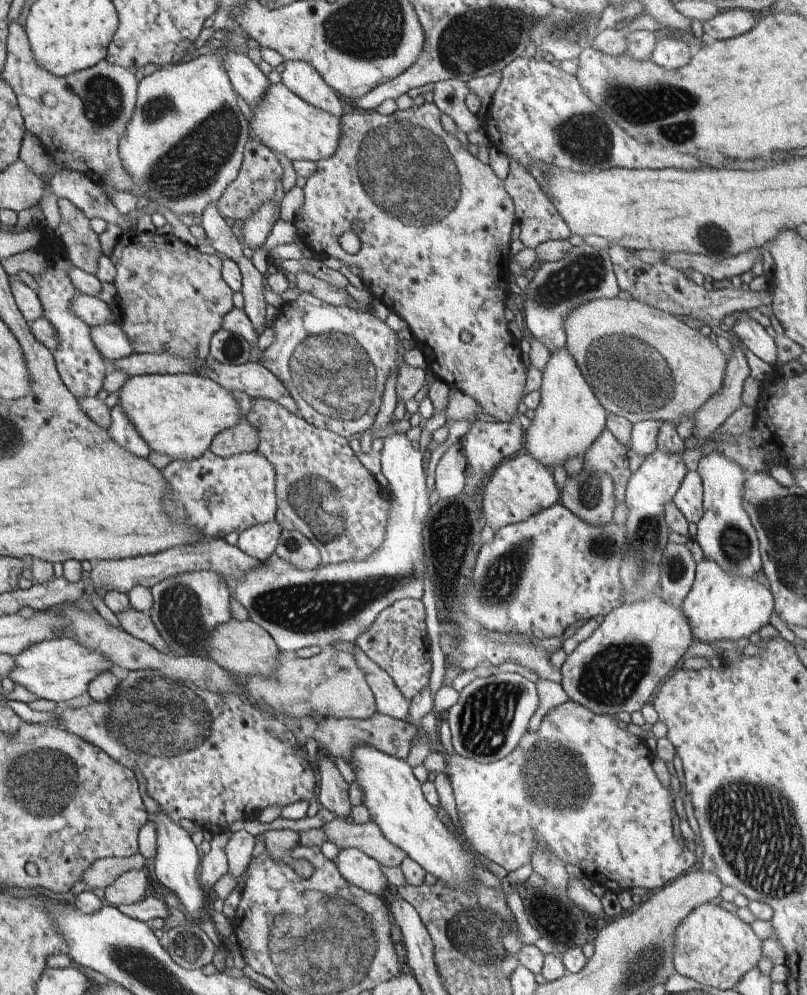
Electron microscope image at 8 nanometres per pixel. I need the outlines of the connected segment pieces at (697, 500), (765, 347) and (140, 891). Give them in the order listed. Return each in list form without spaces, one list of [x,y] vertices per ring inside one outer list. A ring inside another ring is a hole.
[[[688,472],[679,490],[673,497],[673,502],[682,512],[689,524],[698,523],[704,515],[703,482],[698,472]]]
[[[744,311],[738,312],[732,332],[736,332],[742,343],[760,360],[770,366],[778,365],[778,339],[767,334],[765,328],[746,316]]]
[[[130,870],[120,874],[114,882],[105,889],[108,905],[120,907],[139,902],[145,898],[148,890],[148,874],[145,870]]]

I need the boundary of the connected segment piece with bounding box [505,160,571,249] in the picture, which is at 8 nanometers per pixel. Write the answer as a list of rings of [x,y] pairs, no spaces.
[[[509,160],[510,173],[505,179],[506,190],[512,198],[515,207],[515,225],[520,228],[519,240],[526,248],[535,249],[547,241],[568,240],[571,235],[568,224],[558,214],[558,210],[549,202],[536,180],[528,172],[527,168],[520,166],[516,160]]]

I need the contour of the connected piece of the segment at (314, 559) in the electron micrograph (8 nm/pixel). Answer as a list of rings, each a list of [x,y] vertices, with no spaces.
[[[285,529],[280,534],[278,546],[275,547],[275,555],[300,570],[319,568],[322,562],[318,548],[311,544],[306,536],[300,532],[286,531]]]

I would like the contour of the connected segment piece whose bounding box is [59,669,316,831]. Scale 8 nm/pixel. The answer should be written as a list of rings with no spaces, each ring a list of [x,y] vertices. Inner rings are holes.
[[[139,669],[129,672],[126,680],[122,680],[117,692],[109,702],[95,702],[88,706],[78,708],[69,708],[65,714],[61,716],[60,725],[65,726],[69,731],[73,730],[77,735],[94,744],[103,752],[106,752],[110,758],[116,760],[119,764],[124,765],[134,772],[142,774],[146,779],[146,792],[150,798],[154,799],[160,809],[164,810],[164,814],[174,820],[176,824],[182,819],[191,820],[198,827],[210,828],[215,831],[229,830],[228,826],[232,826],[236,820],[249,819],[254,821],[258,818],[258,814],[269,806],[295,806],[301,800],[309,802],[316,793],[316,780],[314,770],[309,763],[305,751],[297,742],[294,734],[274,717],[264,716],[264,714],[252,703],[244,700],[236,693],[232,692],[211,692],[200,688],[192,680],[174,679],[172,676],[166,676],[160,670]],[[296,746],[301,747],[301,752],[296,752]]]

